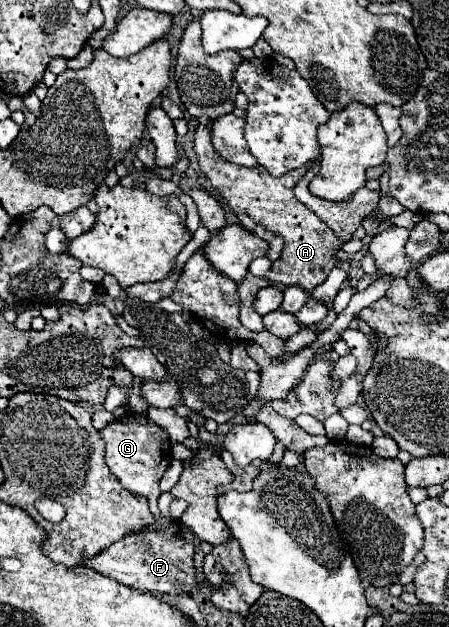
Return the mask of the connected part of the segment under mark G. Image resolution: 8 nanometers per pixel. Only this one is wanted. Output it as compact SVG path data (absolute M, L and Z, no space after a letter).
M127 412L125 416L113 420L105 428L101 428L99 434L103 436L103 440L107 444L105 460L107 460L109 470L119 478L119 482L123 486L129 486L135 494L141 494L149 500L151 512L157 518L157 522L153 526L149 526L149 530L157 530L161 524L161 514L157 508L157 498L161 494L159 480L171 464L169 434L161 426L157 426L147 414L133 414L133 412Z

